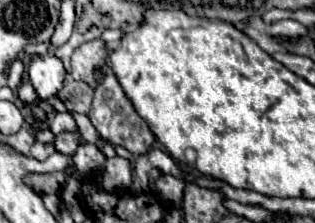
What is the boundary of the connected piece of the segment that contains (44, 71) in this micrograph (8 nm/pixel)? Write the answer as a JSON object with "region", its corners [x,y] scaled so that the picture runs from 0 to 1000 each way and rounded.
{"region":[[[111,242],[98,260],[98,278],[92,278],[92,359],[98,359],[124,439],[175,430],[200,386],[200,350],[206,350],[206,305],[200,305],[200,287],[181,251],[168,251],[168,242],[143,242],[143,251]]]}

